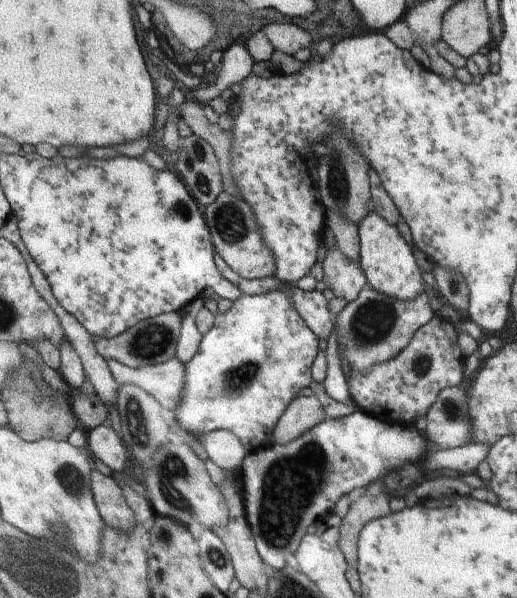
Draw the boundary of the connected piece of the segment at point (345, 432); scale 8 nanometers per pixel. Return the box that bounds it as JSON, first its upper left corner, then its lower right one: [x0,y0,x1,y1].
[241,409,427,571]

